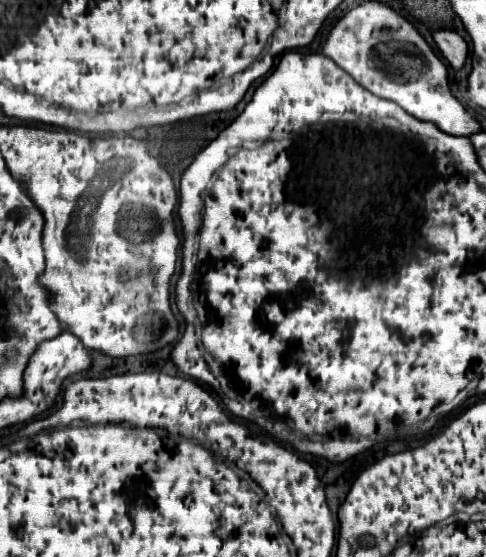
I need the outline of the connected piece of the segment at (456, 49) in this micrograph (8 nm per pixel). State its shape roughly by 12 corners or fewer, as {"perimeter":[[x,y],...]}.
{"perimeter":[[452,30],[432,34],[438,50],[454,70],[468,56],[468,44]]}

